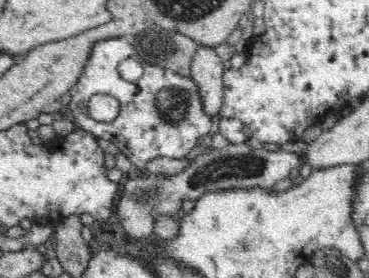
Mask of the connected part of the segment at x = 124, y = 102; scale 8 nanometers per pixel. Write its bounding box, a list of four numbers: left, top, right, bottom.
[67,37,213,173]

